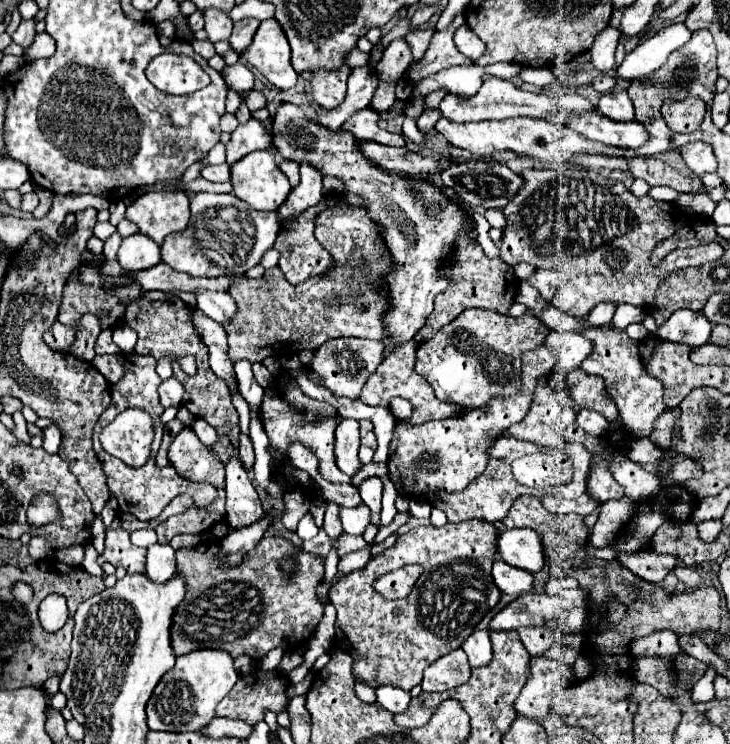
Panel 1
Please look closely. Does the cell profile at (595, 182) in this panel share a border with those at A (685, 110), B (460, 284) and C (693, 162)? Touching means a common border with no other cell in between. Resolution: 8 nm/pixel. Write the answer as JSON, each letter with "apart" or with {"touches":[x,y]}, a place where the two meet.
{"A":"apart","B":{"touches":[505,261]},"C":"apart"}

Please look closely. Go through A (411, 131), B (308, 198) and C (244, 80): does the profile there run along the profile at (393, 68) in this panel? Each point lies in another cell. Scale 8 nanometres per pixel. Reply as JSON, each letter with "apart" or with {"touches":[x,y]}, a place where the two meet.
{"A":"apart","B":"apart","C":"apart"}

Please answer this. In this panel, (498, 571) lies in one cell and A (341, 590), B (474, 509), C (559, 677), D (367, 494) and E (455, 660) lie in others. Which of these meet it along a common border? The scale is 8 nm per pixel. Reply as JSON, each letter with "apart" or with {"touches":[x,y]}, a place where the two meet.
{"A":{"touches":[492,577]},"B":"apart","C":"apart","D":"apart","E":"apart"}

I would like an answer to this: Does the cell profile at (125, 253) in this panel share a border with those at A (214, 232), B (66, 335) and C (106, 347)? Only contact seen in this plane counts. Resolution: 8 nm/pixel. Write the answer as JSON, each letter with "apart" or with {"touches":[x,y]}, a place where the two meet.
{"A":{"touches":[160,253]},"B":"apart","C":"apart"}

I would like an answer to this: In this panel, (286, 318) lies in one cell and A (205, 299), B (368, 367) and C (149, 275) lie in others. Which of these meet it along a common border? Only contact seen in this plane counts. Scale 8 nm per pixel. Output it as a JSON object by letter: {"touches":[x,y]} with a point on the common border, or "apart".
{"A":{"touches":[235,303]},"B":{"touches":[348,336]},"C":{"touches":[230,283]}}

